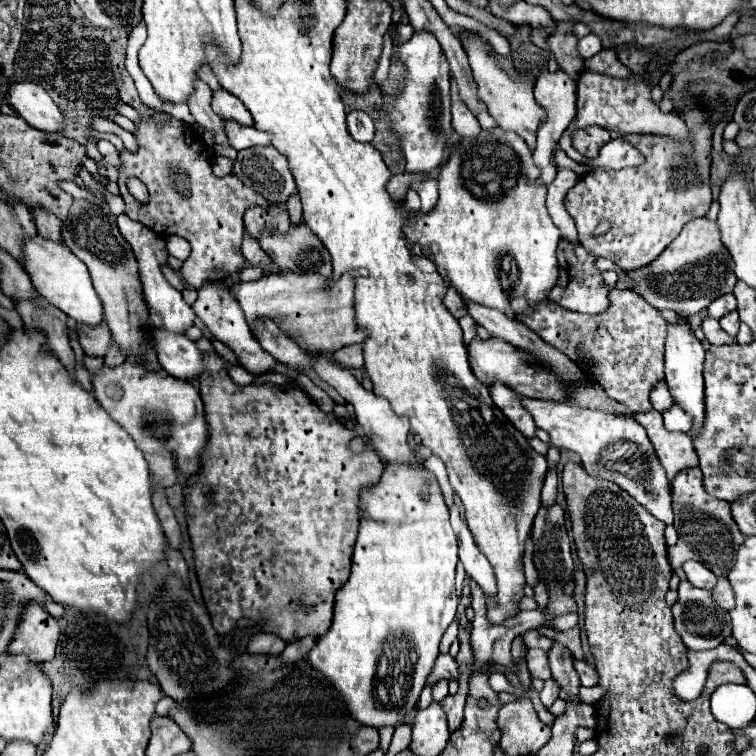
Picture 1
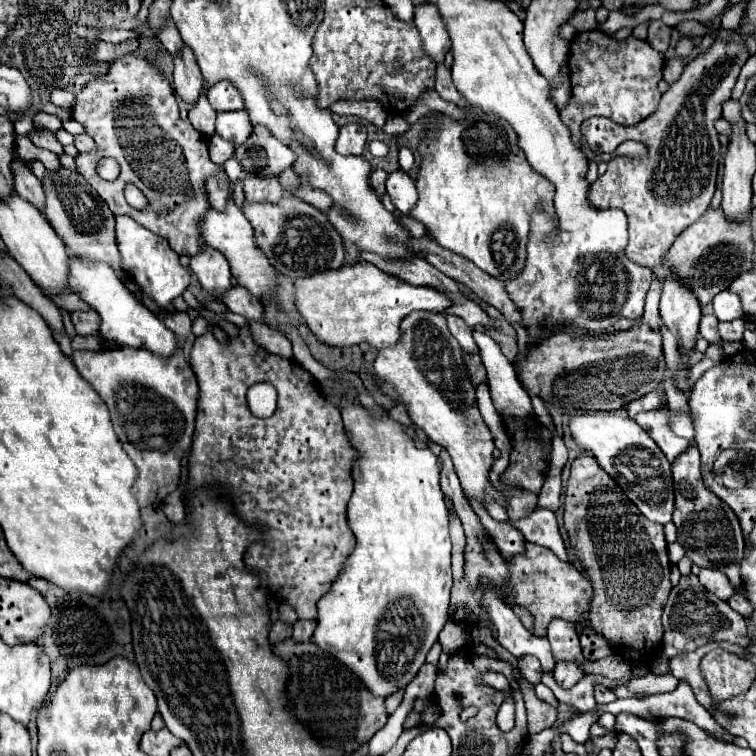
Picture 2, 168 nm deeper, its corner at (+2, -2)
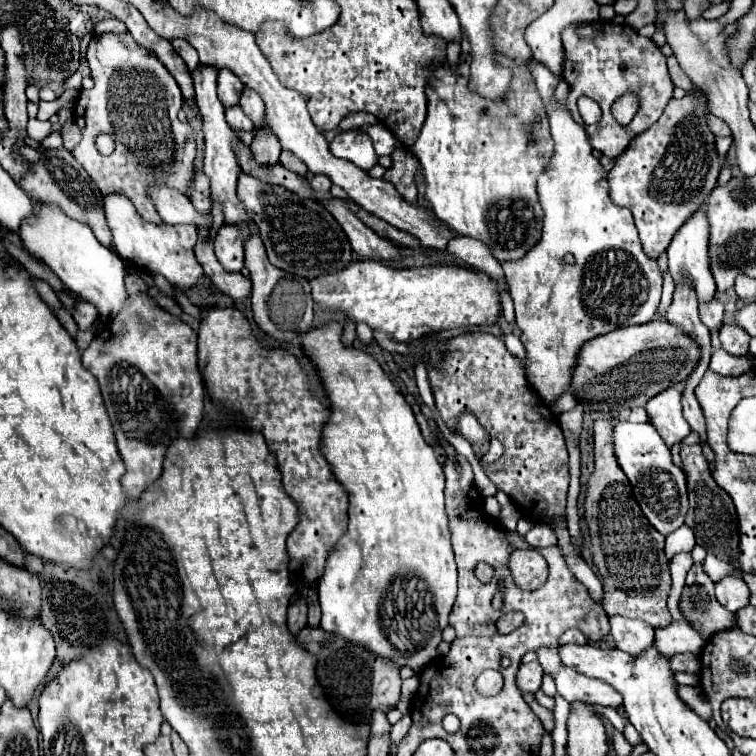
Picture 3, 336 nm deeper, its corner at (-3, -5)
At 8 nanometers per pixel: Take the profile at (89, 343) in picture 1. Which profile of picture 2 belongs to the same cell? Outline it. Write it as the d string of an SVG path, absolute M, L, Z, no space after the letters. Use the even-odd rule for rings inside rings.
M74 310L72 312L72 324L76 328L78 334L88 336L88 334L96 334L100 328L100 318L94 310Z

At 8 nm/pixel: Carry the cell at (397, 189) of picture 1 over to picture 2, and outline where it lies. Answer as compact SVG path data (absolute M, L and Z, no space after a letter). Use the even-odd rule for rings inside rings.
M372 170L372 174L370 174L370 182L372 182L372 188L376 190L376 194L378 194L378 198L382 198L384 194L386 194L386 188L384 188L384 182L386 182L388 174L384 172L384 170Z

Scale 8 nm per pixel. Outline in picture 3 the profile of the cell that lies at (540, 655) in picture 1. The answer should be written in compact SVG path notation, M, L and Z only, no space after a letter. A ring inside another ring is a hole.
M537 661L521 663L519 673L517 673L517 687L521 691L529 691L529 693L539 691L541 679L543 679L543 669L541 669L541 665Z

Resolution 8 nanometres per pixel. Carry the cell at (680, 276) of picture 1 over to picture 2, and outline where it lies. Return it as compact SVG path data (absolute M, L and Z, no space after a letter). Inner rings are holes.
M710 206L694 224L690 224L676 238L672 248L666 252L664 262L656 268L656 274L662 282L668 276L668 272L676 272L680 276L680 282L688 284L694 290L700 304L706 306L718 292L726 290L738 274L750 270L752 262L754 262L754 236L750 220L728 222L728 218L724 218L724 210Z

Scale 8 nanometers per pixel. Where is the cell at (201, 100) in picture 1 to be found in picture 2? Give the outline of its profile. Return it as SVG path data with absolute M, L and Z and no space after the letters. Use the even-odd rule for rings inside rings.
M182 46L180 52L174 56L174 82L172 84L174 84L176 94L184 102L196 104L202 82L204 80L200 74L200 66L196 66L196 58L194 58L192 50Z

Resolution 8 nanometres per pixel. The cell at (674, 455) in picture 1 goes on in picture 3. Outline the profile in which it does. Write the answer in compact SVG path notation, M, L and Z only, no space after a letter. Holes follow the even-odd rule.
M677 383L655 395L649 405L645 405L649 421L655 425L657 433L661 435L667 447L681 443L691 433L691 427L681 413L683 387L685 383Z

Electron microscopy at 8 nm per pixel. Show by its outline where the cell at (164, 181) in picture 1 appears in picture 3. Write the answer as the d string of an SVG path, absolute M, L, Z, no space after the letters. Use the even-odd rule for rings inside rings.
M105 33L97 41L93 39L89 43L87 61L95 85L83 89L75 103L75 123L83 139L71 153L103 195L129 197L147 223L161 225L161 217L147 189L163 183L187 195L195 177L195 135L191 125L183 125L177 119L177 111L183 105L181 89L157 57L141 49L129 33ZM99 133L107 133L115 141L115 151L109 157L103 157L93 145Z

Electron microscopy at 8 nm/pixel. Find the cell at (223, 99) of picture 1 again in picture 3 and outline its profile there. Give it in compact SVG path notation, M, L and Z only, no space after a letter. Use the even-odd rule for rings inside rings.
M229 69L219 71L217 95L219 95L219 101L223 103L223 107L239 105L239 97L241 97L243 89L245 89L245 85L235 77L235 73L231 73Z

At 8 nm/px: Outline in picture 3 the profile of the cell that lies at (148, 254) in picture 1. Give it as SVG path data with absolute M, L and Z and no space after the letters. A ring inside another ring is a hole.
M121 195L105 197L105 217L109 221L109 229L113 233L113 245L119 257L123 257L131 267L143 269L149 273L163 275L175 289L187 291L191 289L203 275L201 263L195 259L193 247L197 243L197 227L195 225L149 225L141 219L133 203Z

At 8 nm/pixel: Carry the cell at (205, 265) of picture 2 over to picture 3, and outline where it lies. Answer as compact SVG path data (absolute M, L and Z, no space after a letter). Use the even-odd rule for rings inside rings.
M221 225L217 237L213 241L213 249L223 269L229 273L243 269L243 253L241 253L241 233L237 229L229 229L229 225Z

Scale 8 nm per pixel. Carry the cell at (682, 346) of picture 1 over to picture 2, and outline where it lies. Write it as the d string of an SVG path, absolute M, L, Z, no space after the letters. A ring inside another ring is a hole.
M668 274L660 298L660 316L684 350L694 350L702 306L688 286L676 282L676 274Z

